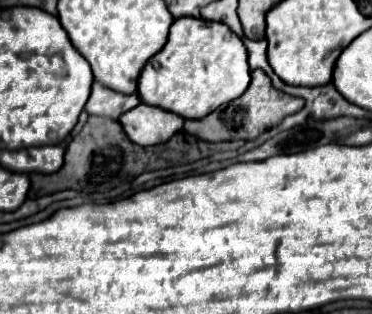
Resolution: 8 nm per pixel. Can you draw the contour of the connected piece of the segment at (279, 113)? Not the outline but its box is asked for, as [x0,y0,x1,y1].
[185,69,305,141]

